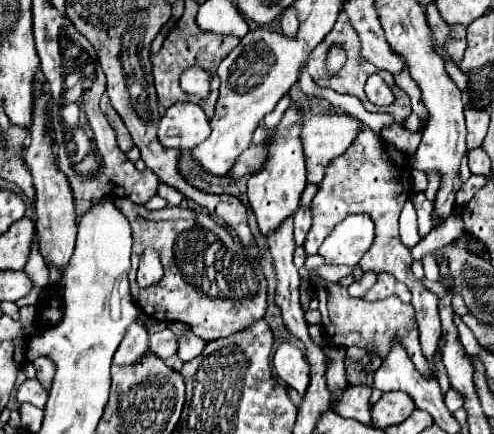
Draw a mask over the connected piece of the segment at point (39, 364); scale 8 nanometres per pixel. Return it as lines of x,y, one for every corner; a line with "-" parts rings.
40,356
40,358
36,358
32,364
34,364
34,368
36,368
36,378
40,380
42,388
44,388
44,390
50,390
52,378
54,378
54,372
56,372
54,362
52,362
50,358
46,358
46,356

